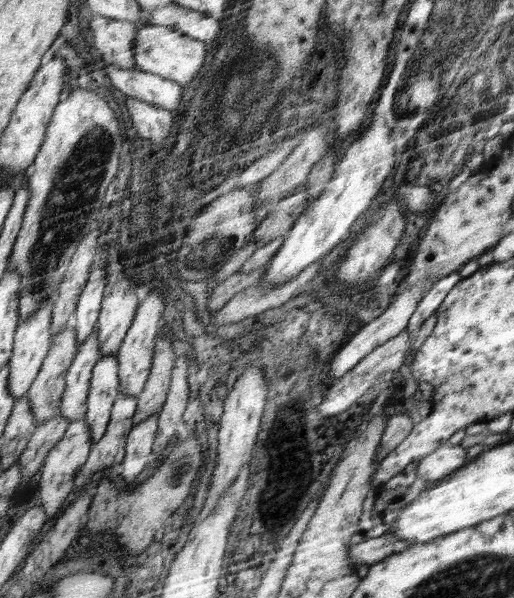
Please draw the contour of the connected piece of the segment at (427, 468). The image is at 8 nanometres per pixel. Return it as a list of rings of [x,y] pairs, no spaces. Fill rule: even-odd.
[[[448,443],[439,446],[433,454],[418,462],[417,477],[425,478],[430,484],[452,476],[468,462],[468,450],[461,445]]]

